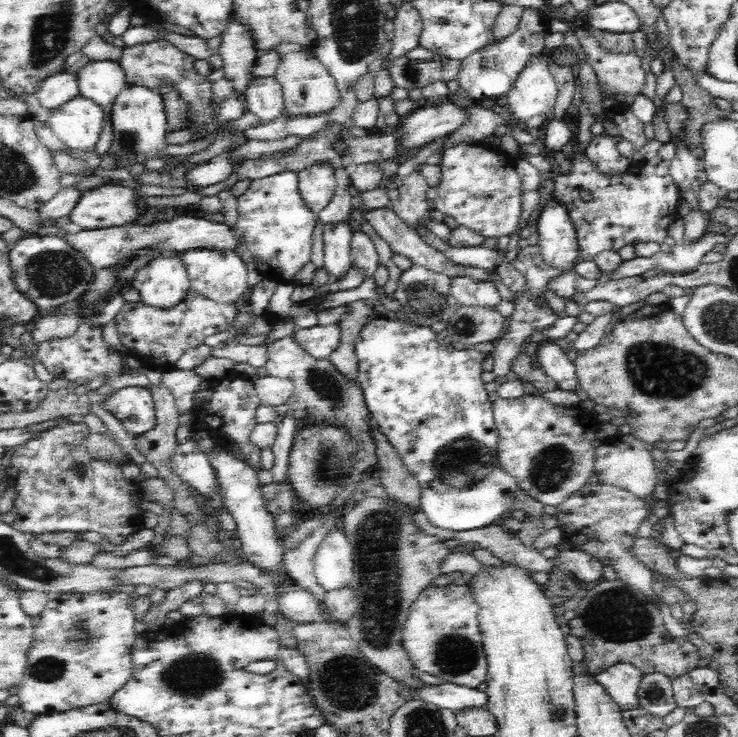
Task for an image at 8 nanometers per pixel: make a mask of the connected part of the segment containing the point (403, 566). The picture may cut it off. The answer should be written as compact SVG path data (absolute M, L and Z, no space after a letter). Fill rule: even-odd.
M382 494L351 503L348 512L344 514L342 523L341 529L353 547L354 580L350 584L350 589L360 604L356 614L344 625L349 630L350 637L358 642L366 659L383 674L394 678L415 698L424 689L434 685L422 680L421 671L416 669L414 661L410 659L408 652L404 649L403 628L410 607L418 599L419 594L431 585L435 578L441 576L439 569L444 558L450 553L449 549L442 544L442 541L423 534L411 522L411 518L404 516L396 503Z

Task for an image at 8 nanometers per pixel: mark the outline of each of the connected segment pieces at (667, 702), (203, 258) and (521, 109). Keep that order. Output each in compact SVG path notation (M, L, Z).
M662 674L643 675L639 697L640 707L660 718L668 716L678 706L671 680Z
M194 248L183 251L183 259L191 280L191 289L209 301L234 305L249 288L246 284L246 263L234 251L218 251L208 248Z
M542 56L540 62L532 62L518 76L504 101L523 128L540 128L557 103L559 91L548 69L549 60Z

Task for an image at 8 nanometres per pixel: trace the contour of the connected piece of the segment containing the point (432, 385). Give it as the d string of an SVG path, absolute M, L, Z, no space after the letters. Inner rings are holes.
M378 316L370 319L362 327L358 338L355 340L355 353L358 357L356 374L357 379L362 383L365 401L371 415L373 416L376 428L386 437L386 441L394 447L402 464L412 473L412 476L419 482L422 489L420 512L427 517L427 522L437 530L454 532L482 530L488 526L497 524L502 519L505 511L512 509L512 492L519 488L514 477L510 476L501 466L497 455L498 433L495 418L493 417L493 402L488 399L486 391L487 375L482 369L482 362L486 358L492 358L493 352L479 352L473 349L456 350L452 345L442 345L436 341L436 333L429 326L419 324L410 326L400 317L397 320L389 320Z

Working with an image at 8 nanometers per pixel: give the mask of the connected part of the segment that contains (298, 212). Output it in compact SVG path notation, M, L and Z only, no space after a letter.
M282 172L270 178L253 180L250 187L237 198L235 228L252 252L256 268L277 285L293 283L294 276L310 262L312 231L318 218L304 204L298 191L294 172Z

